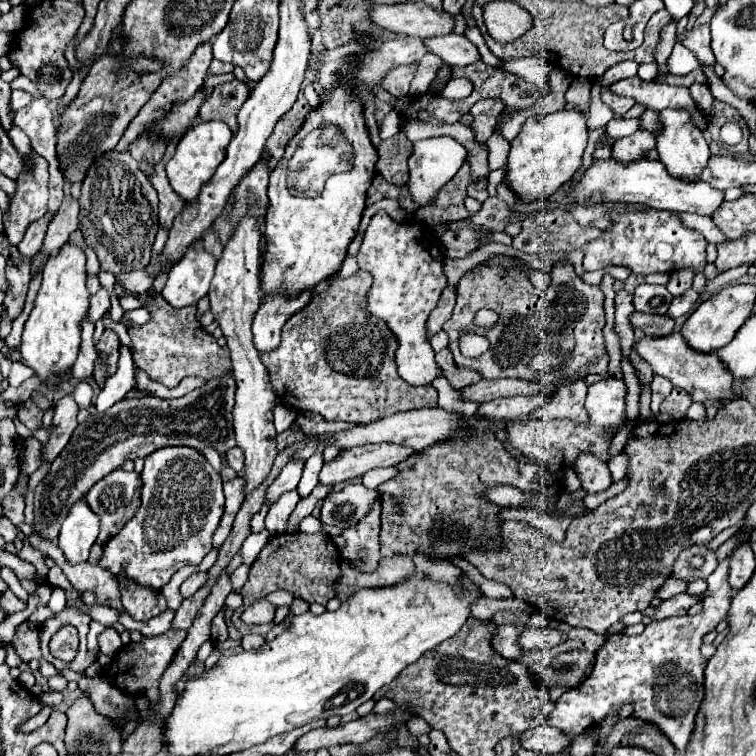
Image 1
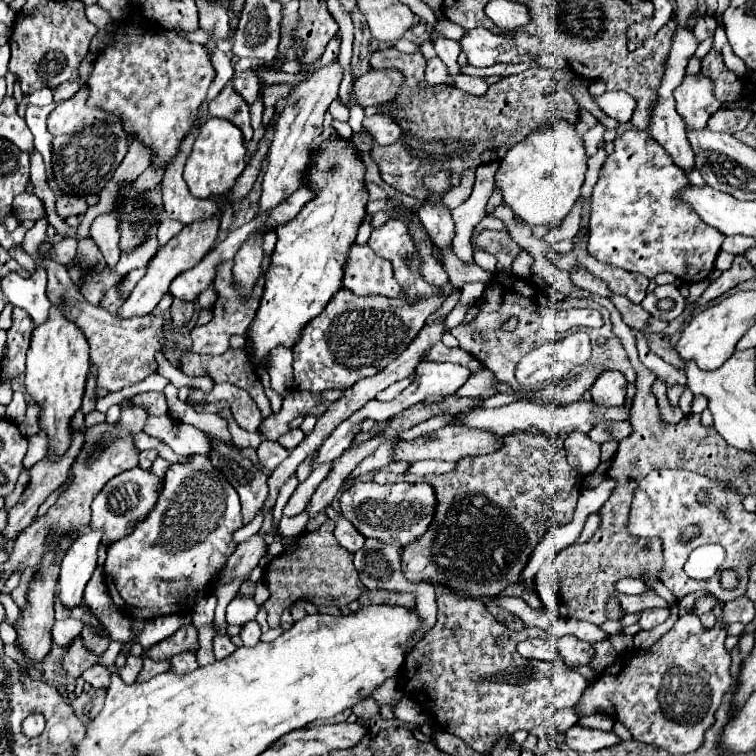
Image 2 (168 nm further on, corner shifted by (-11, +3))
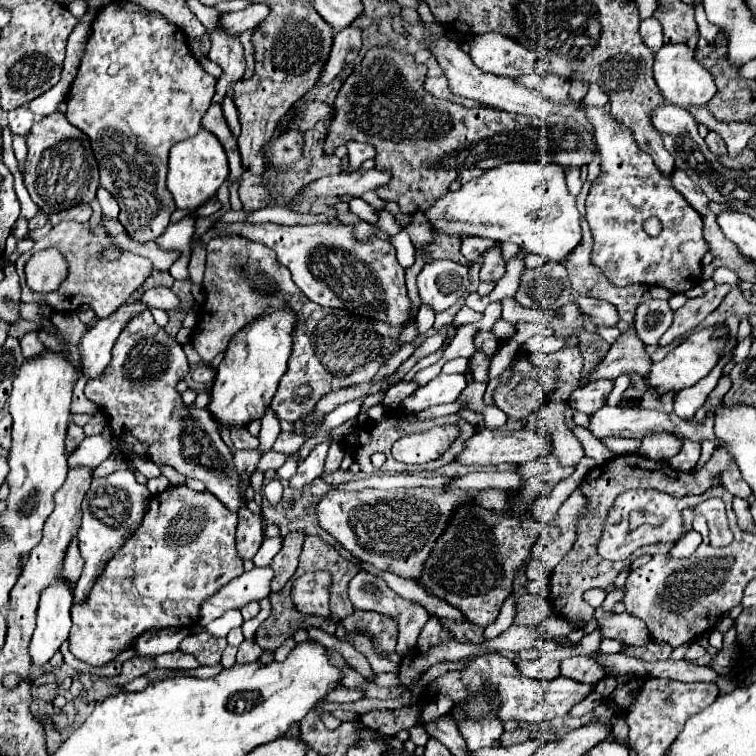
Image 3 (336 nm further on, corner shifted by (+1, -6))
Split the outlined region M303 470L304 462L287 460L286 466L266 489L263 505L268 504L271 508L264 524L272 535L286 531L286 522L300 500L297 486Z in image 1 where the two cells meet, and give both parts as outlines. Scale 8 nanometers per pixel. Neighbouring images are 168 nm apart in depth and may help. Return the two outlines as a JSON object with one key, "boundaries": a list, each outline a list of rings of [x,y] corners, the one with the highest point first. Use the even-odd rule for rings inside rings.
{"boundaries":[[[[287,460],[286,466],[279,472],[276,479],[266,489],[264,504],[272,506],[286,492],[297,489],[304,470],[304,462]]],[[[297,489],[286,492],[279,497],[265,518],[265,529],[272,535],[282,534],[286,531],[286,522],[300,500]]]]}

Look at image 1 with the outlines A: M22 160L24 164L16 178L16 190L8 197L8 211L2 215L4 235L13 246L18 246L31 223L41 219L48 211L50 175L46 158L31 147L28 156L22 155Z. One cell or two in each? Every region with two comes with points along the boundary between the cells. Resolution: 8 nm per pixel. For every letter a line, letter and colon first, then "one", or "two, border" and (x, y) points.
A: one

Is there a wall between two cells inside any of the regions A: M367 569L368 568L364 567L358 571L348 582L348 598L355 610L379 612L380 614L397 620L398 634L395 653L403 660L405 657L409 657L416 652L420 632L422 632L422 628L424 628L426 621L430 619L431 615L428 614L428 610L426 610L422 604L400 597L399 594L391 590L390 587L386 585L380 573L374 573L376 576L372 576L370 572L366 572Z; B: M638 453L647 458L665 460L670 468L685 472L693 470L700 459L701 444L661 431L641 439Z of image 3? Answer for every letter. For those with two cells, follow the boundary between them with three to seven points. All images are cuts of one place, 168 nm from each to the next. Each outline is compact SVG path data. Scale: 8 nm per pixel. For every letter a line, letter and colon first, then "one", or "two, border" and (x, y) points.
A: one
B: two, border (675, 437), (681, 443), (680, 448), (666, 460)

